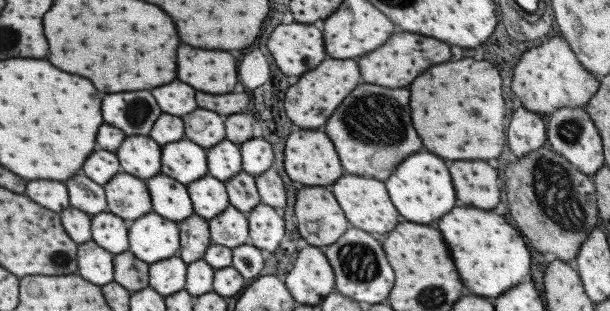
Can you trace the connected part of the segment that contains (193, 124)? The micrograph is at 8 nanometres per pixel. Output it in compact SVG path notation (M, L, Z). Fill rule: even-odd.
M193 110L191 114L183 116L185 138L201 148L211 148L223 140L223 116L207 110Z

